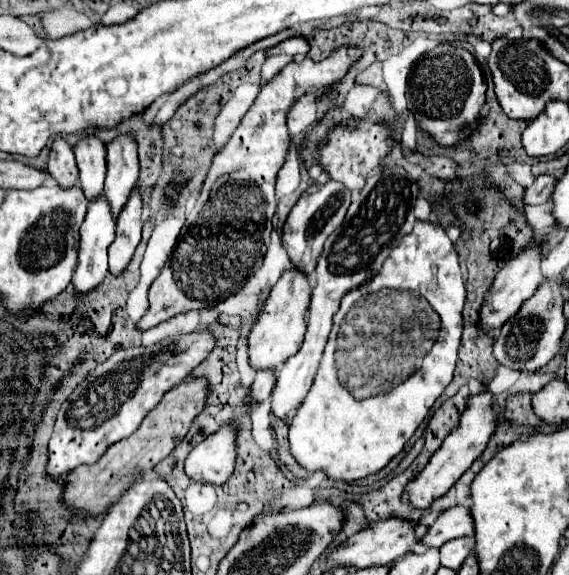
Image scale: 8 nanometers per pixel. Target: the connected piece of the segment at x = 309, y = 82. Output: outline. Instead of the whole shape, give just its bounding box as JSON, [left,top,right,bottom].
[138,47,362,329]

